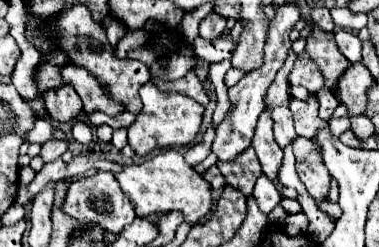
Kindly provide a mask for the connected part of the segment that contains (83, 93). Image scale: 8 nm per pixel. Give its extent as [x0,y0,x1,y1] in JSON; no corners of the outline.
[59,65,123,115]

